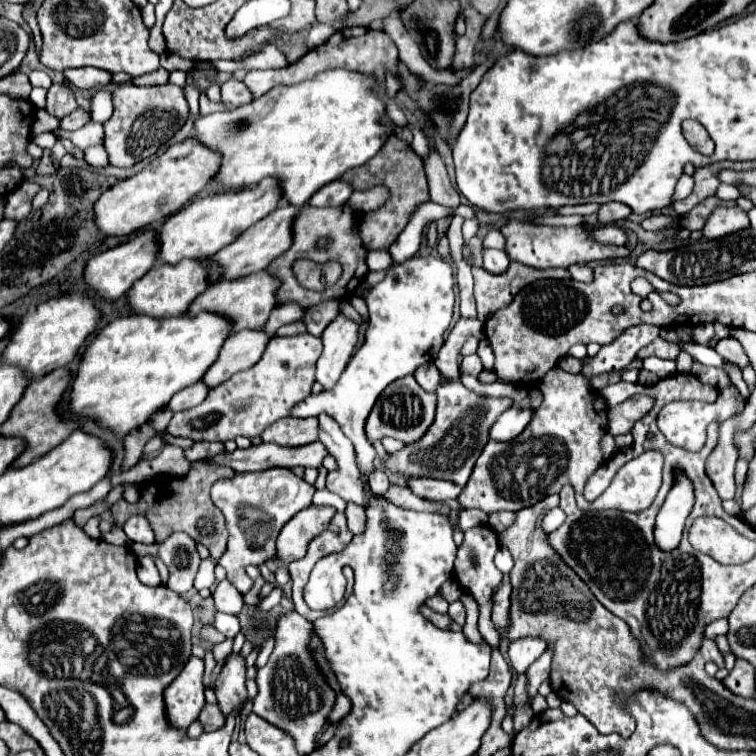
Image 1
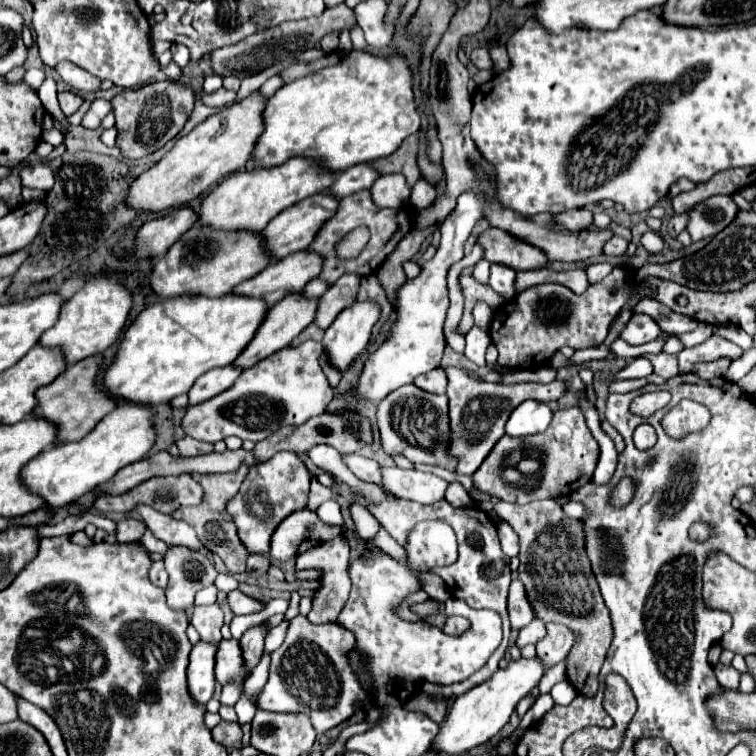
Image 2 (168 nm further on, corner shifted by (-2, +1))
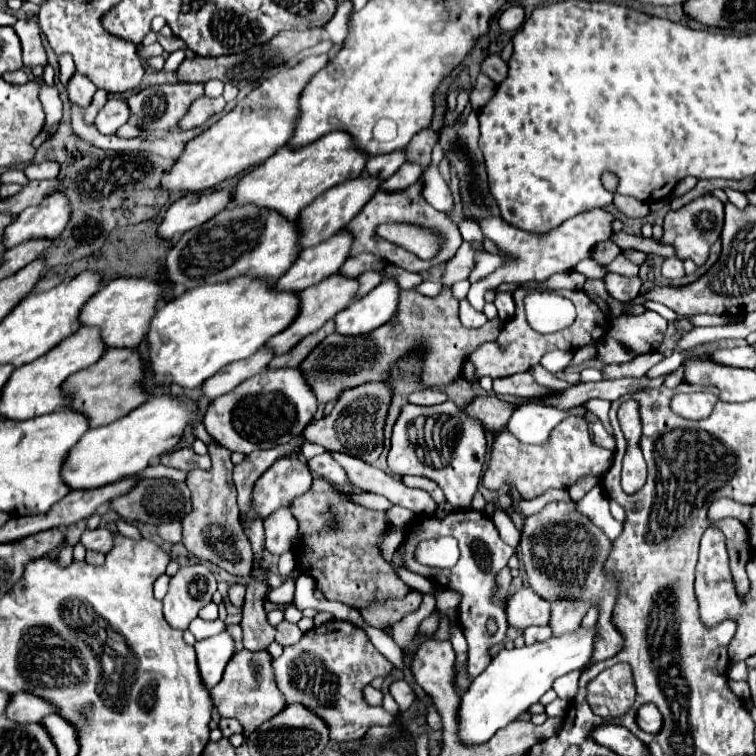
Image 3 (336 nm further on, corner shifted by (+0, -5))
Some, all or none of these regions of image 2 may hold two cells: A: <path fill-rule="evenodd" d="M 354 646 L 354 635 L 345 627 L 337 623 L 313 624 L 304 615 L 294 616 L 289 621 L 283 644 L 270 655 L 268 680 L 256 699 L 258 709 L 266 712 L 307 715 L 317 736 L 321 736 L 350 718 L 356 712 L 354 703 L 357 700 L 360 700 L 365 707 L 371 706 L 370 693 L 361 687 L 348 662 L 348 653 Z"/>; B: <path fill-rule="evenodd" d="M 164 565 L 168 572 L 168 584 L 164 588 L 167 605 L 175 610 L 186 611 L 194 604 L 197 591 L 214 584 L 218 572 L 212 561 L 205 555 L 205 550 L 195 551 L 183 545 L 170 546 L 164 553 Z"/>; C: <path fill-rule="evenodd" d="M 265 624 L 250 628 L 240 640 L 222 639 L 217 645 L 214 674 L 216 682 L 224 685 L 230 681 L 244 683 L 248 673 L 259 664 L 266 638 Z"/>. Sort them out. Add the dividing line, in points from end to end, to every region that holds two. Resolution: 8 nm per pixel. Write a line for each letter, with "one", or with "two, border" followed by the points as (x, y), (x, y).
A: one
B: one
C: two, border (238, 641), (241, 650), (242, 668), (247, 673)

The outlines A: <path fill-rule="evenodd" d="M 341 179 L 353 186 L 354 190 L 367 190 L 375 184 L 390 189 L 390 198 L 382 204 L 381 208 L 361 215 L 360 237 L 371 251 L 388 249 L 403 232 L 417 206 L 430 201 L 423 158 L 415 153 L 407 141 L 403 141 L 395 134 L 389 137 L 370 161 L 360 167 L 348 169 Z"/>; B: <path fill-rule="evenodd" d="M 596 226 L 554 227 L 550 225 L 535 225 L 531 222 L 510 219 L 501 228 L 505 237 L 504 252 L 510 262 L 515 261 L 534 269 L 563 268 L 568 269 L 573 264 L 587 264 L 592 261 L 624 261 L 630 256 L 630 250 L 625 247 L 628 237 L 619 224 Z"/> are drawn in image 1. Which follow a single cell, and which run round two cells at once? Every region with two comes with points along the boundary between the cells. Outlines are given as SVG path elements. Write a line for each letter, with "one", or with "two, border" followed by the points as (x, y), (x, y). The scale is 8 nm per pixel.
A: one
B: two, border (592, 227), (590, 236), (594, 240), (604, 244), (624, 246)

